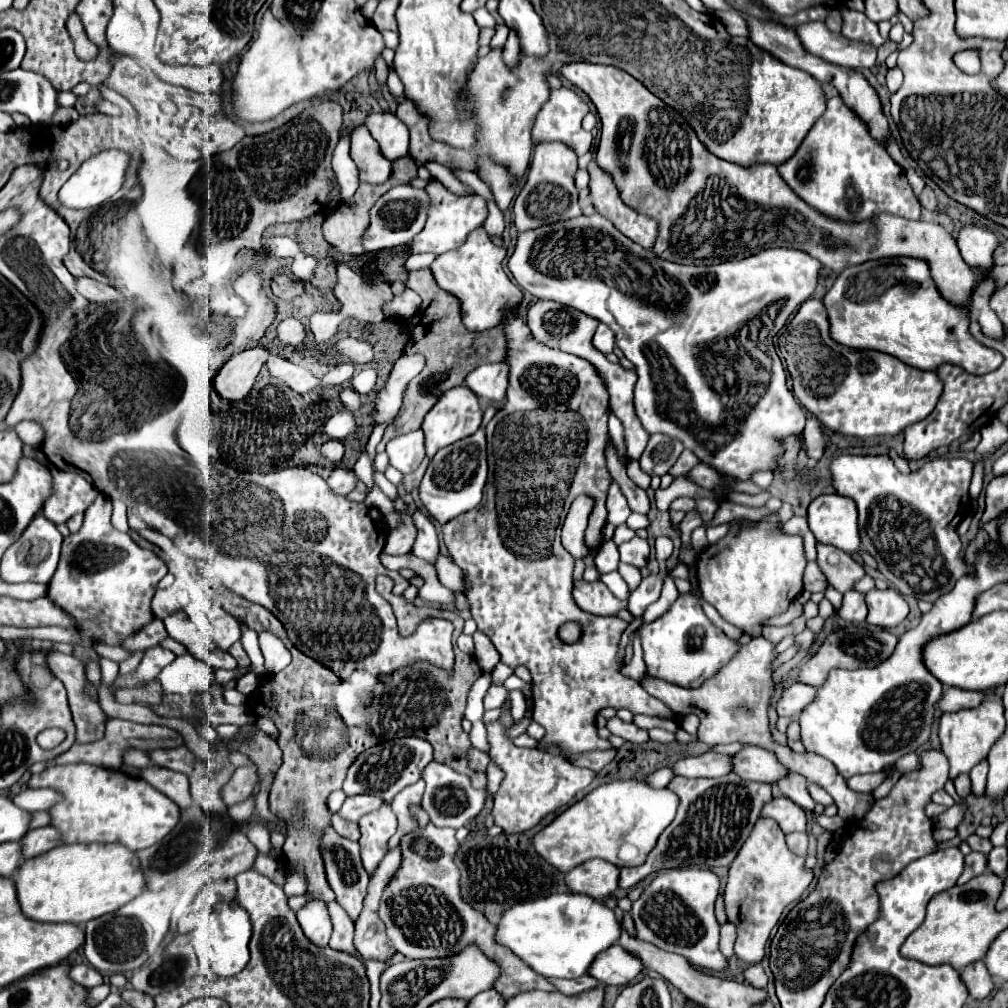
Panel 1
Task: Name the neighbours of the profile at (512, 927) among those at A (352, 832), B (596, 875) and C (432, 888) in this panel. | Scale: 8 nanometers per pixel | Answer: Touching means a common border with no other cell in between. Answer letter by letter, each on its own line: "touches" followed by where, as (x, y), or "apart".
A: apart
B: touches (588, 895)
C: touches (516, 954)

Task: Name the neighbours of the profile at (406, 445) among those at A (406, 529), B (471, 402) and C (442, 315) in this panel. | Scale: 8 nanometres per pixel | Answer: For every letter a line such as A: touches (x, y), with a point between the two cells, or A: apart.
A: apart
B: touches (424, 441)
C: touches (401, 434)

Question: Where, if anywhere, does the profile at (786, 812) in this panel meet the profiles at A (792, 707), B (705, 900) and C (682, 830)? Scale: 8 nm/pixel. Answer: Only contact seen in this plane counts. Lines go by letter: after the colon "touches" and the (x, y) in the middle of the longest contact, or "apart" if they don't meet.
A: apart
B: apart
C: touches (763, 805)

